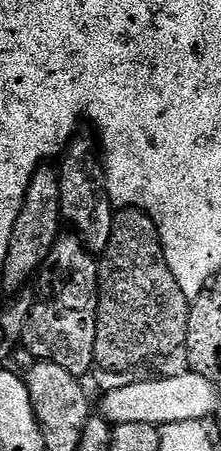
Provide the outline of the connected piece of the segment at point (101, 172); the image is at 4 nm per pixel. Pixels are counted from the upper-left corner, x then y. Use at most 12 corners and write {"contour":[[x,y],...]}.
{"contour":[[69,142],[61,215],[90,253],[105,252],[115,206],[98,142]]}

